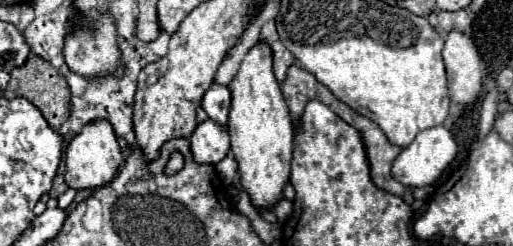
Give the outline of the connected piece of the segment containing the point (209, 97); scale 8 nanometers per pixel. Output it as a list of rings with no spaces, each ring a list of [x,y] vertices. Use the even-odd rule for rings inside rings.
[[[212,84],[212,88],[204,94],[202,108],[210,116],[210,120],[214,120],[226,128],[228,112],[230,112],[230,90],[226,86]]]

